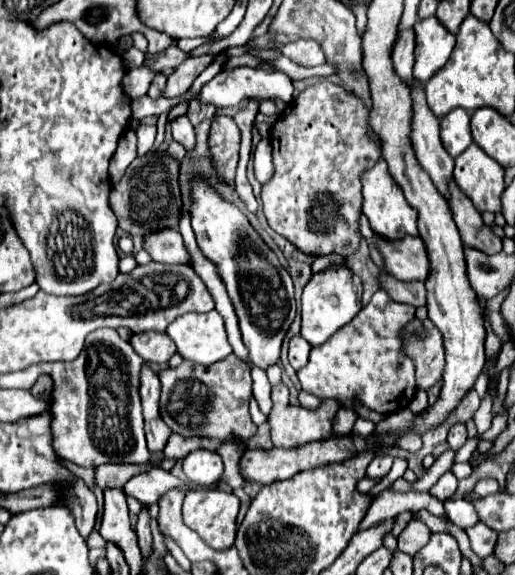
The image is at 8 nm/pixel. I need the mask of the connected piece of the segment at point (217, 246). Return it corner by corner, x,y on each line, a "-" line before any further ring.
202,181
192,183
192,199
192,229
196,233
198,247
218,267
218,275
236,309
242,341
248,347
250,361
266,371
270,365
278,363
282,339
296,315
292,279
236,205
226,203

